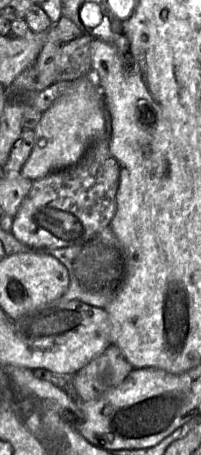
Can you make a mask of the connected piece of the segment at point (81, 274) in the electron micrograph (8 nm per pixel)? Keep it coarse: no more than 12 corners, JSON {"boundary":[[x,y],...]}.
{"boundary":[[110,226],[89,241],[33,253],[65,265],[64,300],[105,308],[127,274]]}

